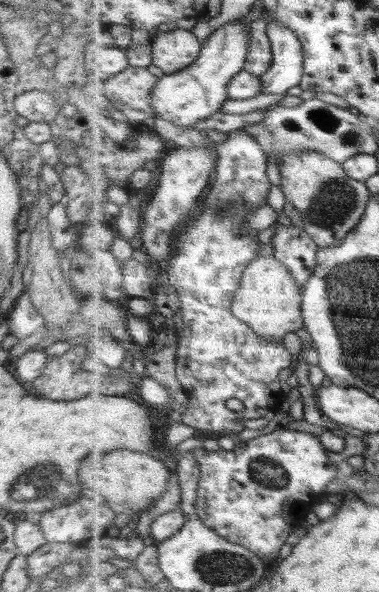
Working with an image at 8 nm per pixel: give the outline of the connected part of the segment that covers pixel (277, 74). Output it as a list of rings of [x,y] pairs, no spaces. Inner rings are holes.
[[[273,21],[269,31],[274,49],[271,69],[261,76],[264,93],[285,94],[291,87],[301,85],[305,73],[304,43],[298,33],[282,21]]]

